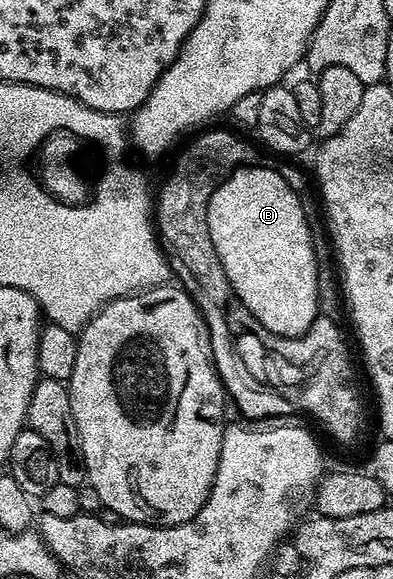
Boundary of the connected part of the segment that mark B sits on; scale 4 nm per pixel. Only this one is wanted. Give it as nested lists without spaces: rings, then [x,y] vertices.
[[[267,164],[245,165],[243,168],[233,170],[225,179],[221,180],[213,194],[210,195],[208,207],[208,226],[210,227],[210,239],[214,243],[214,251],[218,251],[218,259],[222,263],[222,271],[226,271],[229,290],[234,294],[235,300],[244,305],[266,327],[273,337],[301,337],[310,328],[318,316],[317,293],[319,291],[319,275],[317,273],[316,259],[318,254],[312,246],[314,230],[308,225],[304,214],[304,204],[300,201],[300,194],[295,193],[282,179],[279,168],[267,169]]]

